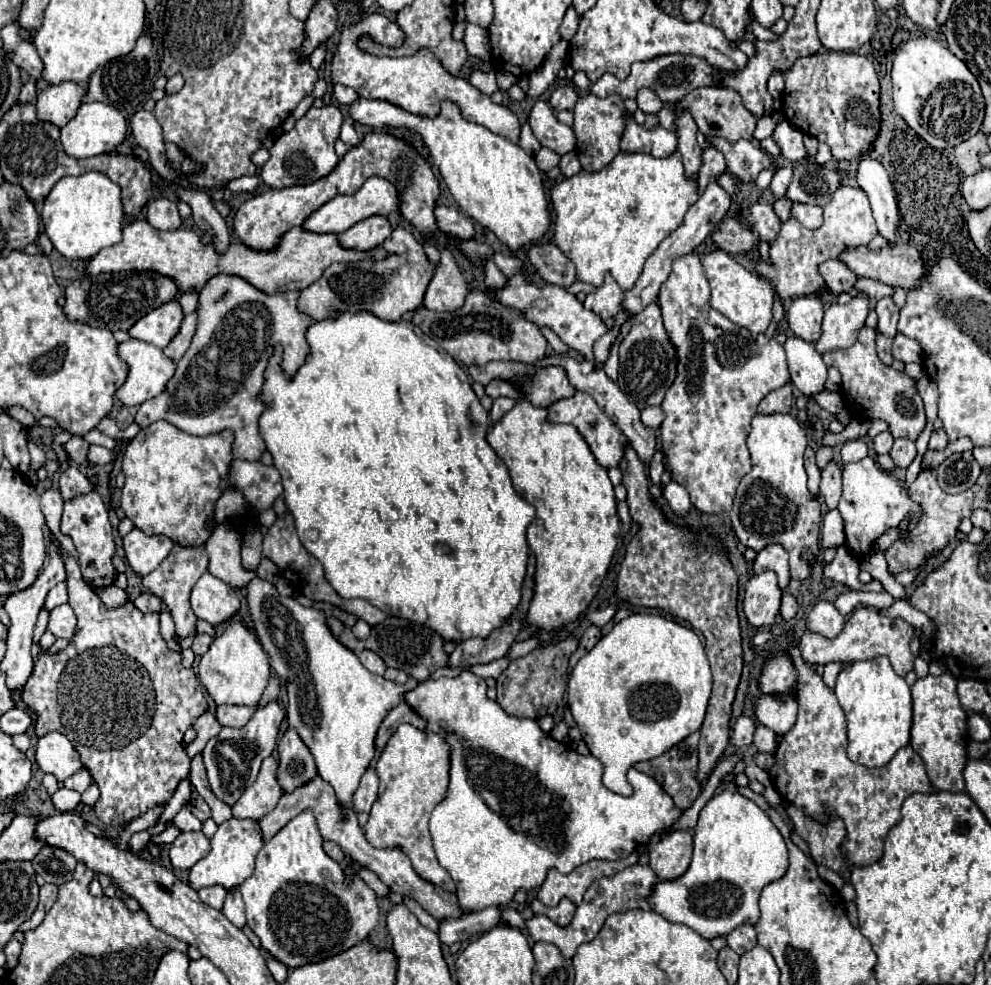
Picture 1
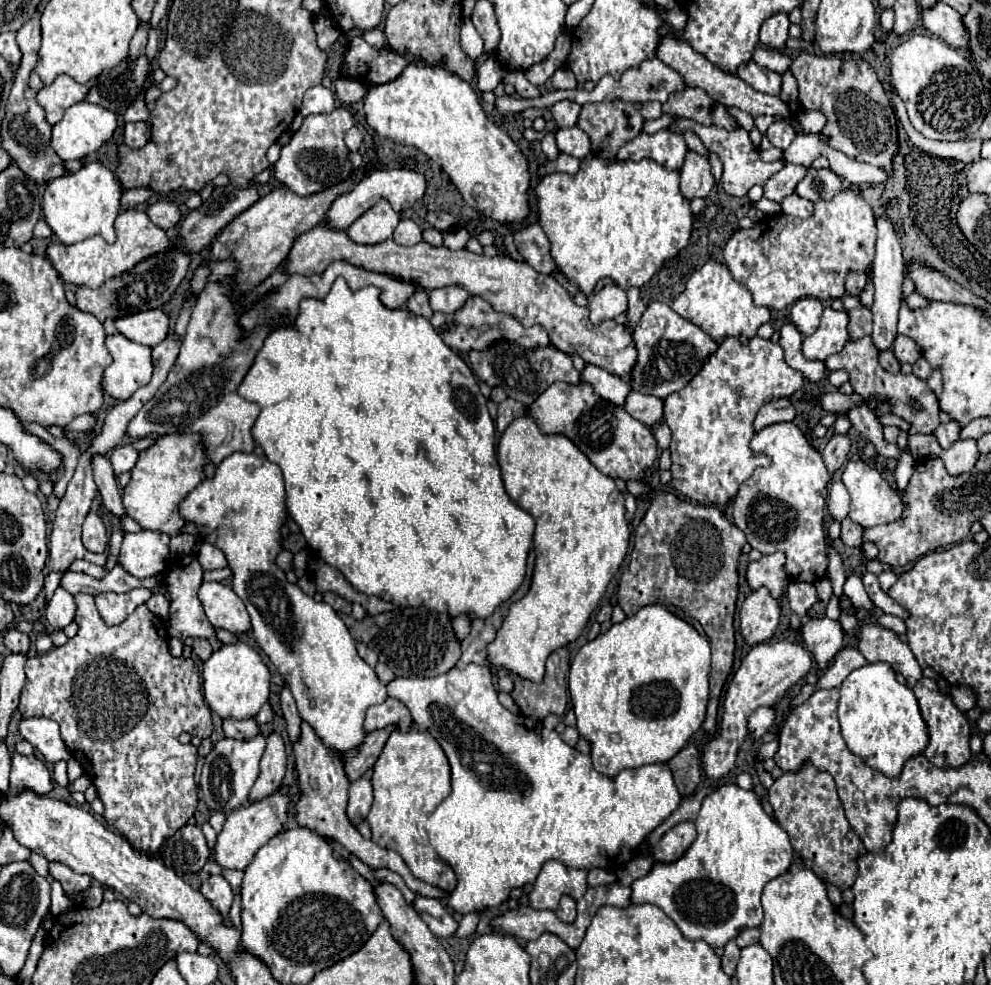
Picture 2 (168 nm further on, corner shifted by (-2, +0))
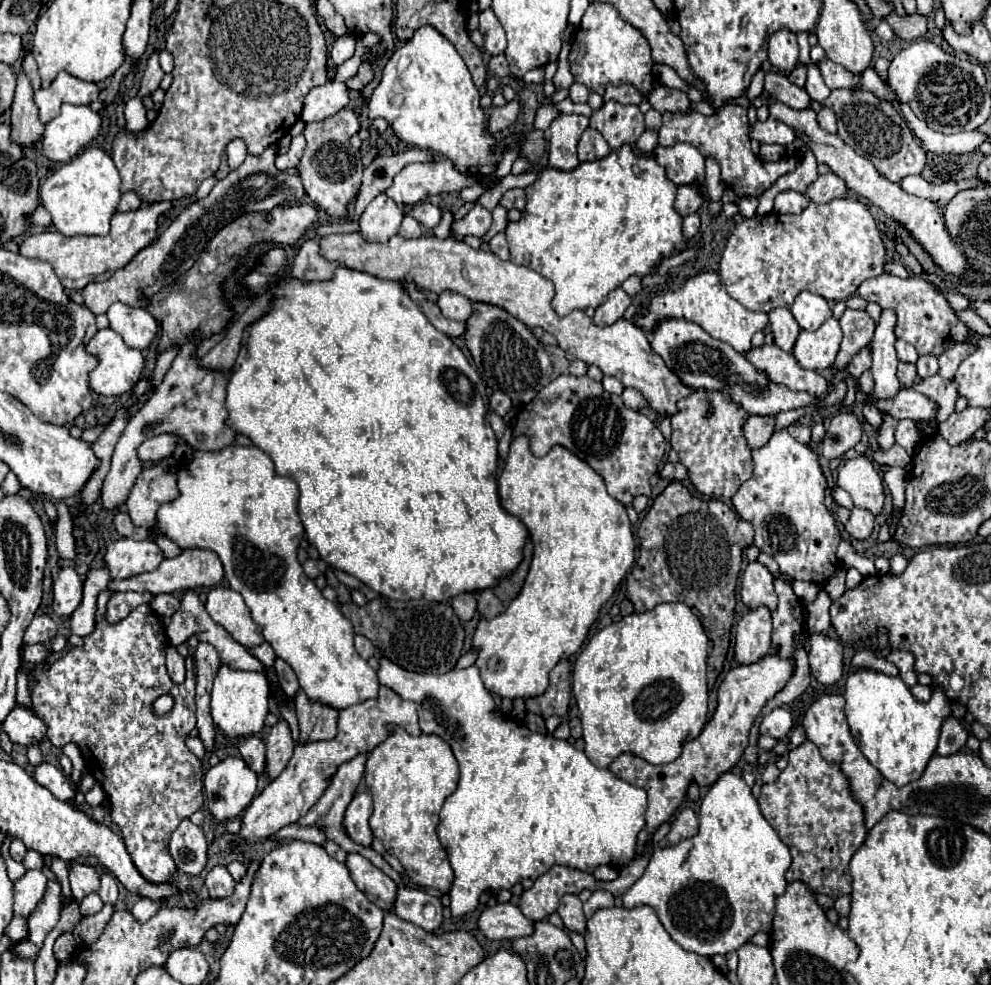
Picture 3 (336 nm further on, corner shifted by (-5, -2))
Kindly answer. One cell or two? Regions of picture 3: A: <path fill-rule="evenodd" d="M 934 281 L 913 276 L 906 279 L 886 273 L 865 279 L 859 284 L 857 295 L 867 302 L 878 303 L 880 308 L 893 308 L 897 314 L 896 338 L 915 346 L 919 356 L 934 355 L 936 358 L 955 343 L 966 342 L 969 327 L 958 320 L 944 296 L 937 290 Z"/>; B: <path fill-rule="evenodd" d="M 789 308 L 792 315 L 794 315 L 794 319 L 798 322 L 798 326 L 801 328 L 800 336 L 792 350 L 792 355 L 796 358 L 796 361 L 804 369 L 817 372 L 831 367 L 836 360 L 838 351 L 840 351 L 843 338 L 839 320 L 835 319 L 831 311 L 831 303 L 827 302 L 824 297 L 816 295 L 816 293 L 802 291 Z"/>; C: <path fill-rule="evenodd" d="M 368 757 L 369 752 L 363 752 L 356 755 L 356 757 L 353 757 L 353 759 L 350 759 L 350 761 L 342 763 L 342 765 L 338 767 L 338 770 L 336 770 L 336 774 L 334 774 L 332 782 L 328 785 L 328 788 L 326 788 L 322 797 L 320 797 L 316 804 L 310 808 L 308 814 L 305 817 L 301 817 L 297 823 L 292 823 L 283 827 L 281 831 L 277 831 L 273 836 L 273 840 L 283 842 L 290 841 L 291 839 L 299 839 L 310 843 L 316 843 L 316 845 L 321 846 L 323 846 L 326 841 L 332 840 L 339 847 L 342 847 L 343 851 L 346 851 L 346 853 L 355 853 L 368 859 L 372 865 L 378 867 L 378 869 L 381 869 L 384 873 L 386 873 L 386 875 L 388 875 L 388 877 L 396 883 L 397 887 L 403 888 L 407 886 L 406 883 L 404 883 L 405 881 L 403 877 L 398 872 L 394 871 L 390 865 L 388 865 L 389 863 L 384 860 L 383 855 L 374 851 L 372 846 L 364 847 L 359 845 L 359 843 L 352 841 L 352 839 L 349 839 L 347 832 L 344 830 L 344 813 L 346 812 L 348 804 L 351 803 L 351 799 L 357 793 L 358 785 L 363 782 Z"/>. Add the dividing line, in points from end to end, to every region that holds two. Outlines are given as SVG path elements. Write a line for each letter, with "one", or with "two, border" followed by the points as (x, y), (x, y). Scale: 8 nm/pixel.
A: one
B: two, border (833, 316), (828, 317), (814, 330), (801, 330)
C: two, border (297, 823), (313, 825), (319, 828), (328, 839)

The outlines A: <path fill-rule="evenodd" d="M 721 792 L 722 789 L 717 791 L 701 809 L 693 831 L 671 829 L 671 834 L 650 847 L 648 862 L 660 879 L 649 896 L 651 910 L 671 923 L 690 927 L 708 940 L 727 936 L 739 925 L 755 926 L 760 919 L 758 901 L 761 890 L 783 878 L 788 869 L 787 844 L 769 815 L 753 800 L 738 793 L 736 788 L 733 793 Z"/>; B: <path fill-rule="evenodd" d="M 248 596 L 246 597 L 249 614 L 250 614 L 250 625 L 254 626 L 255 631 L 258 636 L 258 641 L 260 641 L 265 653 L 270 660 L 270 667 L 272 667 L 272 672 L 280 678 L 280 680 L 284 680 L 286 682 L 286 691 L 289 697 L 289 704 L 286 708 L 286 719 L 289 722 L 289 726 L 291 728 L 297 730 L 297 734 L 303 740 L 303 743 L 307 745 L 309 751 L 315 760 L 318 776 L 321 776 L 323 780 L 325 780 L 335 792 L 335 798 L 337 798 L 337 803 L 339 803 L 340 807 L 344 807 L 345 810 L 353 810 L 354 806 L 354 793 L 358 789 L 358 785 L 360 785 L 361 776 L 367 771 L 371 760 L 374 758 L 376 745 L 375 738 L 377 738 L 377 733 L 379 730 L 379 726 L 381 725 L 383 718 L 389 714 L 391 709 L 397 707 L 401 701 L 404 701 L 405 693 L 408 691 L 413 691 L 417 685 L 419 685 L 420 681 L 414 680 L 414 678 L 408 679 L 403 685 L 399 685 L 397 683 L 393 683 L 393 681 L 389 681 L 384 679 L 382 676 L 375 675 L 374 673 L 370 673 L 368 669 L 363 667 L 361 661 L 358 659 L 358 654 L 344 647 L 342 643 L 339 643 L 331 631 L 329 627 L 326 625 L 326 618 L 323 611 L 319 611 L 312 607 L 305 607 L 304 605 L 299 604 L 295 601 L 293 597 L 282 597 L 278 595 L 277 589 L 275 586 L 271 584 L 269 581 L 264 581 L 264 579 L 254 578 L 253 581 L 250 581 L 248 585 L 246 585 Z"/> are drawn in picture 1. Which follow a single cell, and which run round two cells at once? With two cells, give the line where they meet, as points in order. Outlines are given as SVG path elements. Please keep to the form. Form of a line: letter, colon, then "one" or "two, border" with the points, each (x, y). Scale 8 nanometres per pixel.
A: two, border (693, 831), (693, 849), (688, 867), (681, 876), (673, 880), (662, 880), (660, 882)
B: one

